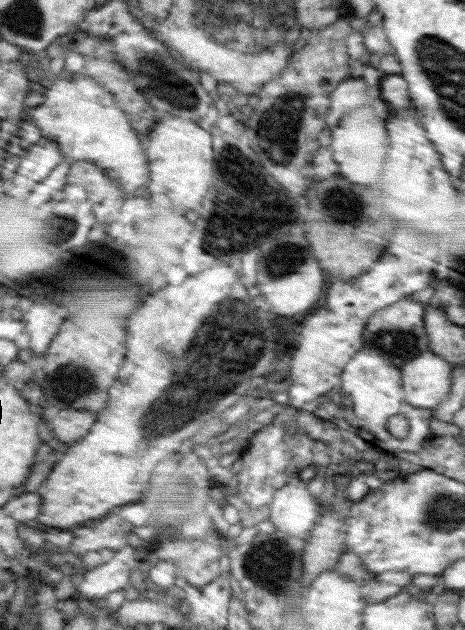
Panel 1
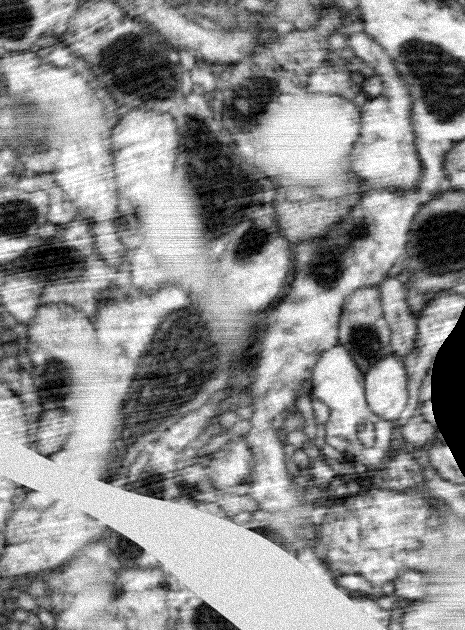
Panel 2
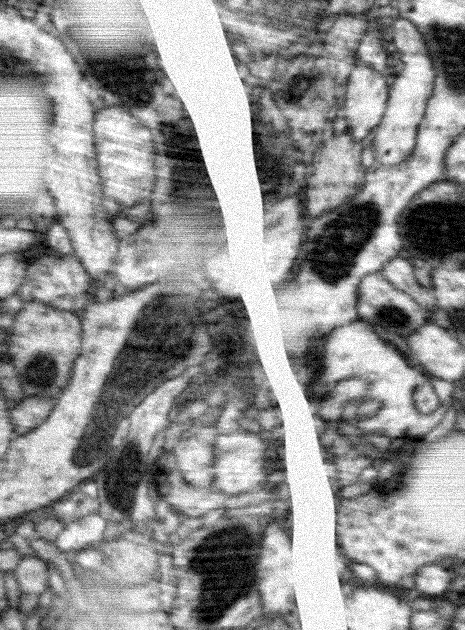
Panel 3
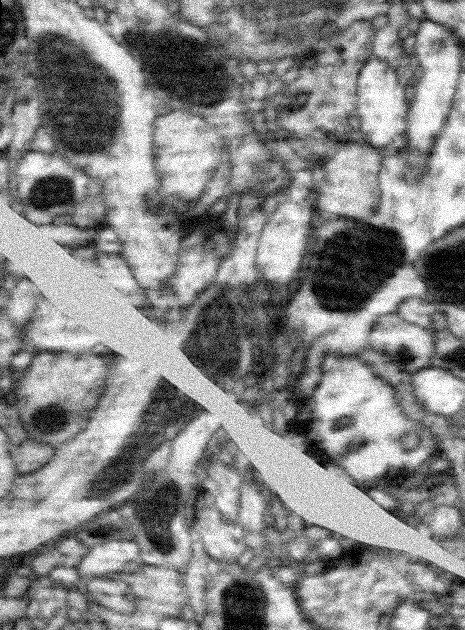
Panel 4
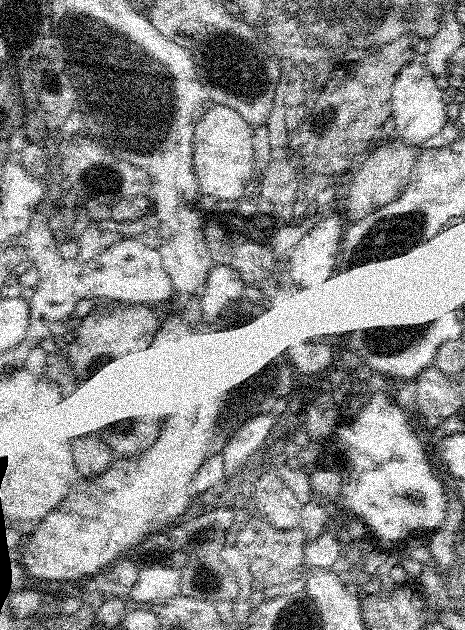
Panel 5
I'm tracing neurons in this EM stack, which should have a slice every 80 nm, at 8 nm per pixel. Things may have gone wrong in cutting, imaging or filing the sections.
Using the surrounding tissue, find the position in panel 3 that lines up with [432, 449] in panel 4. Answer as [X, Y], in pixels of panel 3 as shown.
[453, 411]

